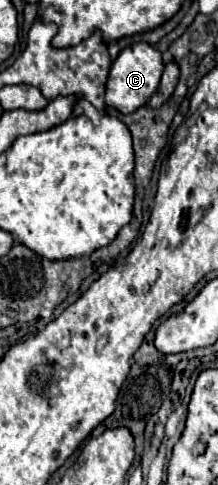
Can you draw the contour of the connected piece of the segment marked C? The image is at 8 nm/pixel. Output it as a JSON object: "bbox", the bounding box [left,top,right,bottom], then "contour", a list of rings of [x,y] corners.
{"bbox":[106,42,164,114],"contour":[[[136,42],[128,48],[124,48],[118,58],[112,62],[110,74],[108,74],[108,82],[106,82],[106,106],[112,106],[116,110],[120,110],[122,114],[132,114],[138,108],[142,108],[150,96],[156,92],[158,84],[160,84],[160,76],[162,76],[164,64],[162,64],[162,56],[160,52],[146,44],[146,42]]]}

